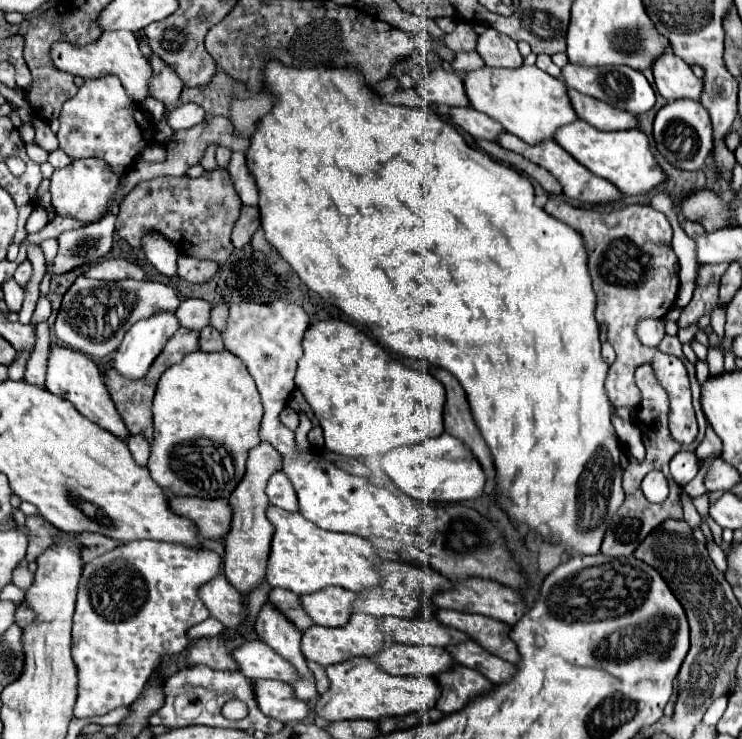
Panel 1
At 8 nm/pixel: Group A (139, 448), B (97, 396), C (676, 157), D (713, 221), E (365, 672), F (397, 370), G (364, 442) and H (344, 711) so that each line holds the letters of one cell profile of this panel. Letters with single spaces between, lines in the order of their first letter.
A
B
C
D
E H
F G

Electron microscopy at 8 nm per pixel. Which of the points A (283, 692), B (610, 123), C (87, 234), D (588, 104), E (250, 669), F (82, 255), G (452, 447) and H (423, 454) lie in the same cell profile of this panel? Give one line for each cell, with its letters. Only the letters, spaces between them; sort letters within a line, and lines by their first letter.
A
B D
C F
E
G H

